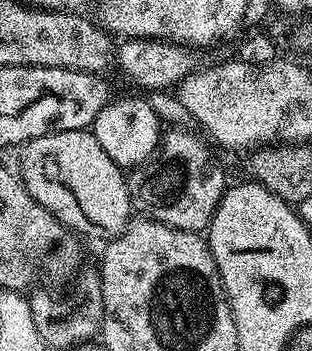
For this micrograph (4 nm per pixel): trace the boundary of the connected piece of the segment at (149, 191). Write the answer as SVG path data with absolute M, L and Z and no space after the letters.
M169 127L161 134L161 140L154 156L148 158L145 164L136 166L128 174L129 196L132 204L142 209L146 218L182 229L188 233L201 233L208 230L211 219L221 202L221 196L226 191L225 169L213 158L213 153L192 133L189 127Z

